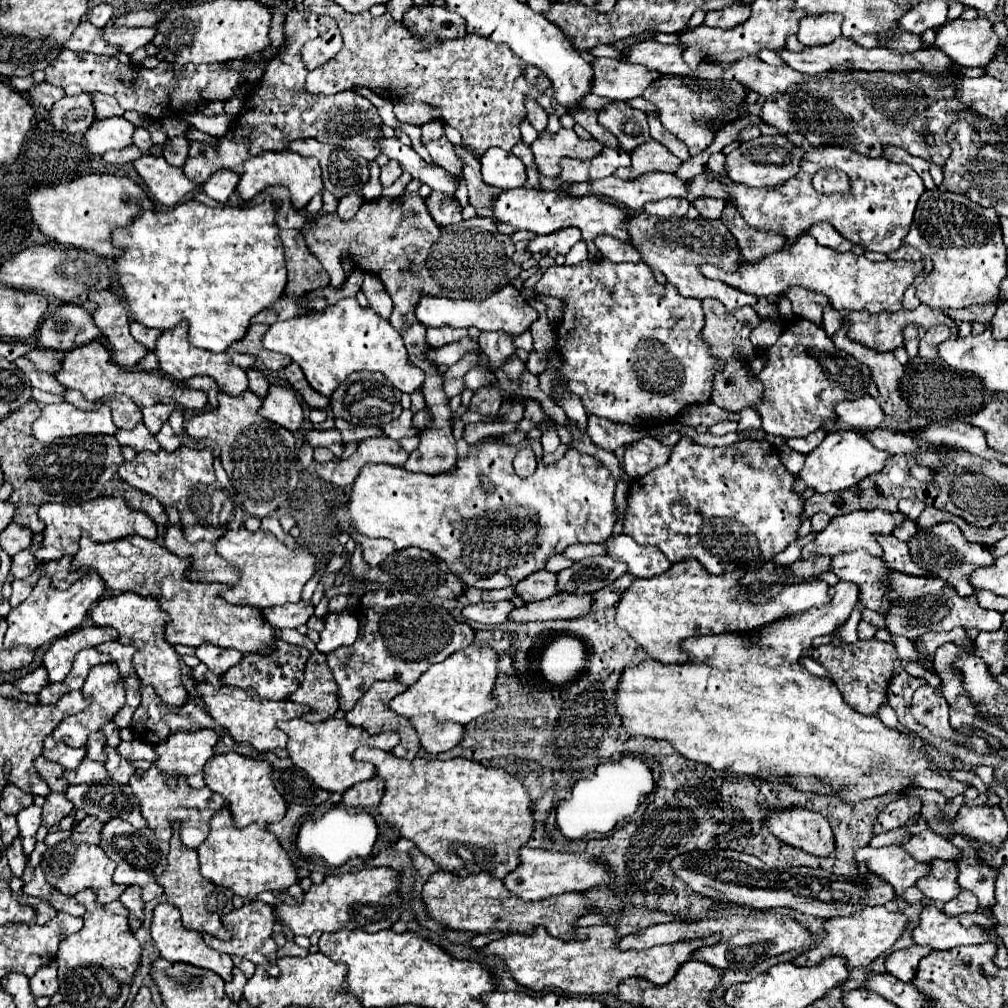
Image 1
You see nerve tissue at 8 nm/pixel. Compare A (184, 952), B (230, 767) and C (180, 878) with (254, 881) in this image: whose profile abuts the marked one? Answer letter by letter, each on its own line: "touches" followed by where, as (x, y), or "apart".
A: apart
B: touches (245, 825)
C: touches (209, 879)

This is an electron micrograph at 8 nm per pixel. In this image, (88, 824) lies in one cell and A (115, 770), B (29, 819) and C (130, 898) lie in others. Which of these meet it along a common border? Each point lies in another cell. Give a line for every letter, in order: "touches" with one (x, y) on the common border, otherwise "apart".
A: apart
B: apart
C: apart

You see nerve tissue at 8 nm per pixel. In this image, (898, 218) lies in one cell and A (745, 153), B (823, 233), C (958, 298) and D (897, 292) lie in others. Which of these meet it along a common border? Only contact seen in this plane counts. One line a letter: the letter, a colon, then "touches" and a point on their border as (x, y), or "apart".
A: touches (785, 181)
B: touches (833, 228)
C: touches (913, 217)
D: touches (798, 236)

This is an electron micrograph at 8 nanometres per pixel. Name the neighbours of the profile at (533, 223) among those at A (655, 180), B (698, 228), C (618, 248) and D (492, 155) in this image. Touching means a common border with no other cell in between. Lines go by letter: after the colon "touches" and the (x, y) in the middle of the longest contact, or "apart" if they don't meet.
A: touches (592, 195)
B: touches (627, 231)
C: touches (614, 237)
D: touches (512, 189)

